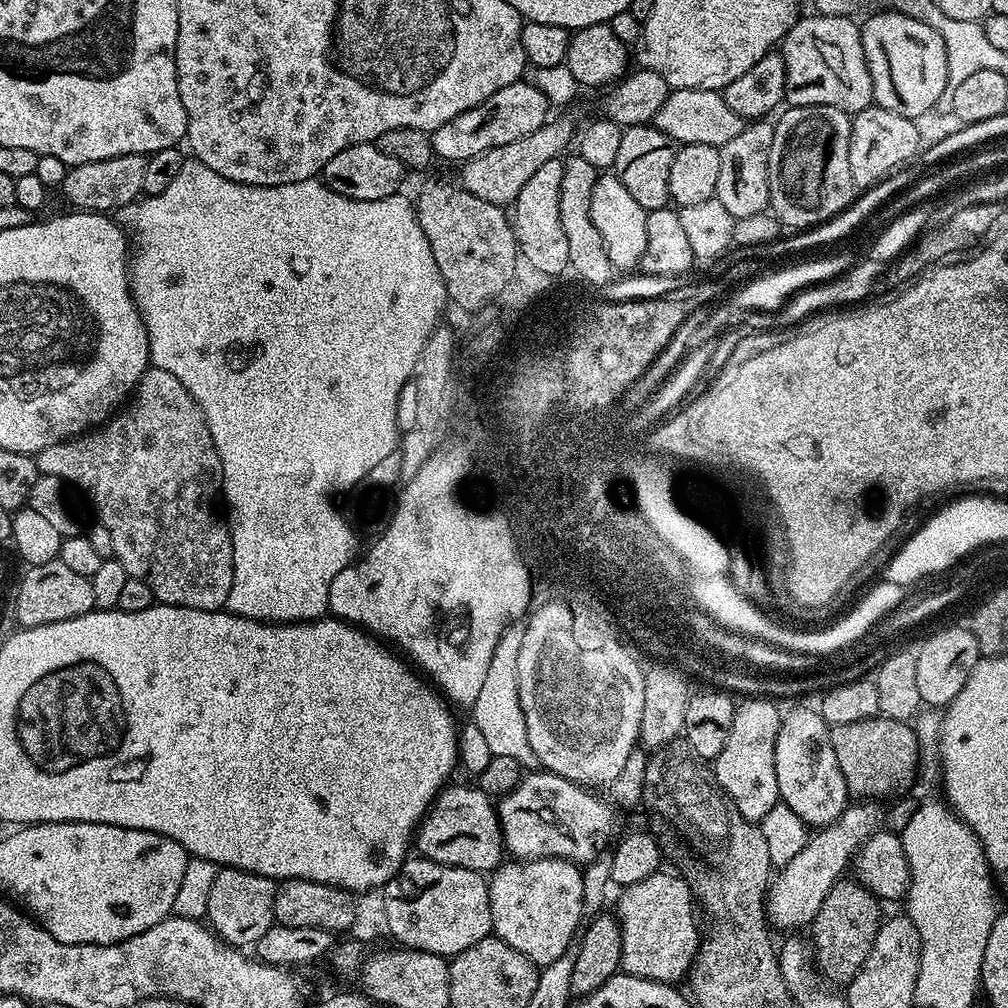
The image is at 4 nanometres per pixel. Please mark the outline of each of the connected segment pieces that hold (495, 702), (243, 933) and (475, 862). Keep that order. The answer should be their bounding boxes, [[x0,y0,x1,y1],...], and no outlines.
[[472,621,528,756],[207,867,277,948],[414,784,506,874]]

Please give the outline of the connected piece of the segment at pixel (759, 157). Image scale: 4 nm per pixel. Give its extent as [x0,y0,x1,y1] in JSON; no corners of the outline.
[714,118,775,218]

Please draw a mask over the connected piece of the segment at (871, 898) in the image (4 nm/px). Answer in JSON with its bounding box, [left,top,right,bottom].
[810,878,882,986]

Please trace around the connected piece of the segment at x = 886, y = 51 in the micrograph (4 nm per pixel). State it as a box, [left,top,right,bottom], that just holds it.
[860,10,949,118]

